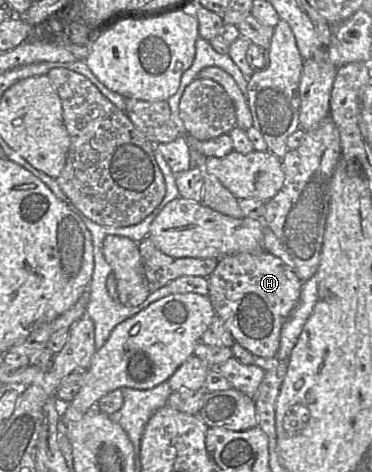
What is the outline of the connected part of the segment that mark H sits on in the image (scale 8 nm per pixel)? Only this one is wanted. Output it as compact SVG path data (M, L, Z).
M235 253L218 259L217 266L208 277L209 294L215 313L242 347L252 354L272 358L278 352L280 332L284 321L289 317L300 298L303 282L281 259L268 253Z

